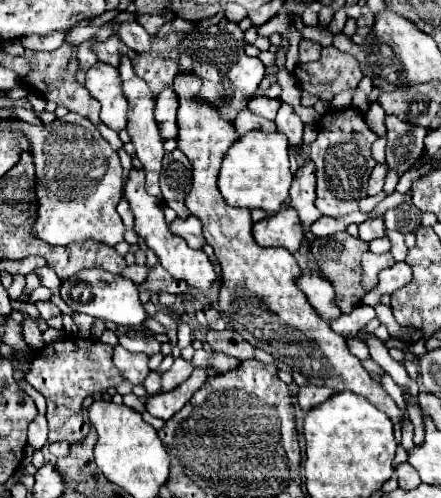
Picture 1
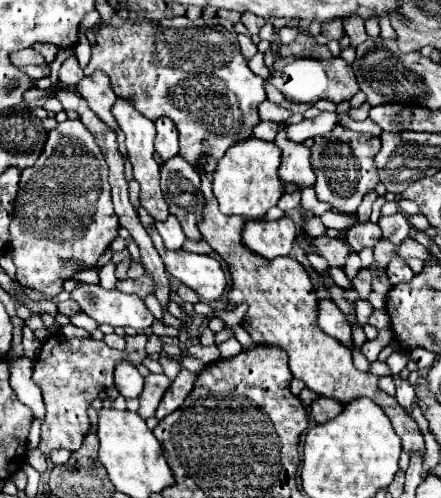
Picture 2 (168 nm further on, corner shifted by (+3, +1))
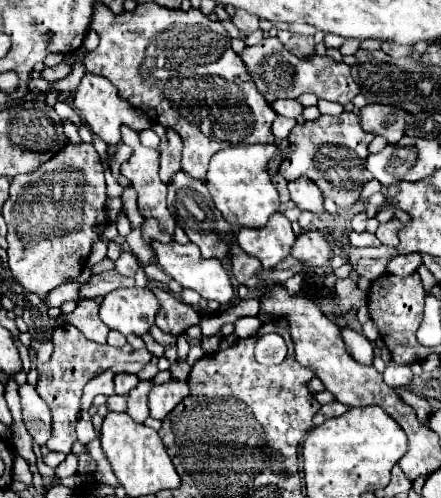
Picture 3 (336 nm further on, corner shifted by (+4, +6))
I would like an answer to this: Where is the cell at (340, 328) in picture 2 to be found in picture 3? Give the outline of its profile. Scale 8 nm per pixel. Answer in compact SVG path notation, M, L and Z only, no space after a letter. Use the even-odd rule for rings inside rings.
M342 328L342 336L344 336L344 344L346 344L348 354L356 362L370 366L372 360L374 360L374 346L372 346L372 342L366 340L362 334L350 330L350 328Z

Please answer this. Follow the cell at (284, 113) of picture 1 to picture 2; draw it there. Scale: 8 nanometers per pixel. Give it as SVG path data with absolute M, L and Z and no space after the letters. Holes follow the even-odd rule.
M281 123L281 129L275 137L275 145L283 151L279 177L283 183L295 183L297 189L309 187L315 183L315 175L309 163L309 147L295 143L287 137L287 123Z

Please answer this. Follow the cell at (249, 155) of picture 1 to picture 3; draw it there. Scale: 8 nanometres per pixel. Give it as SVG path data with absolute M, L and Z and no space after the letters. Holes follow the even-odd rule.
M254 144L254 146L234 146L222 152L216 152L210 160L208 168L208 190L214 200L214 206L222 212L224 220L232 226L246 226L246 228L262 228L266 226L268 218L278 212L280 200L278 190L270 182L266 166L276 152L274 144Z

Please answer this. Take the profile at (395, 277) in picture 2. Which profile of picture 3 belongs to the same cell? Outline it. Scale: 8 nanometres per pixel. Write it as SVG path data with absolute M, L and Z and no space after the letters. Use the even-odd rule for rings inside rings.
M410 252L410 254L402 254L402 256L394 256L386 270L394 276L410 276L418 270L418 266L422 264L422 256L418 252Z

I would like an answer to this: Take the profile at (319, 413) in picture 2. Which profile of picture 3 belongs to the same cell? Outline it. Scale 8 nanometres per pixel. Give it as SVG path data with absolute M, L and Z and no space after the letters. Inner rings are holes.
M340 402L324 404L324 406L318 410L318 414L314 416L314 426L318 426L318 424L326 422L328 418L336 418L336 416L342 416L342 414L346 414L348 410L350 410L350 408L348 408L348 406L344 406L344 404L340 404Z

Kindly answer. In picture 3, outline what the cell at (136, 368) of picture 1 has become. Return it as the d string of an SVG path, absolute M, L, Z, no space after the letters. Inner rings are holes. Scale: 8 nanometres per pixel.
M116 374L114 376L114 392L120 396L128 396L132 388L138 386L138 376L136 374Z

